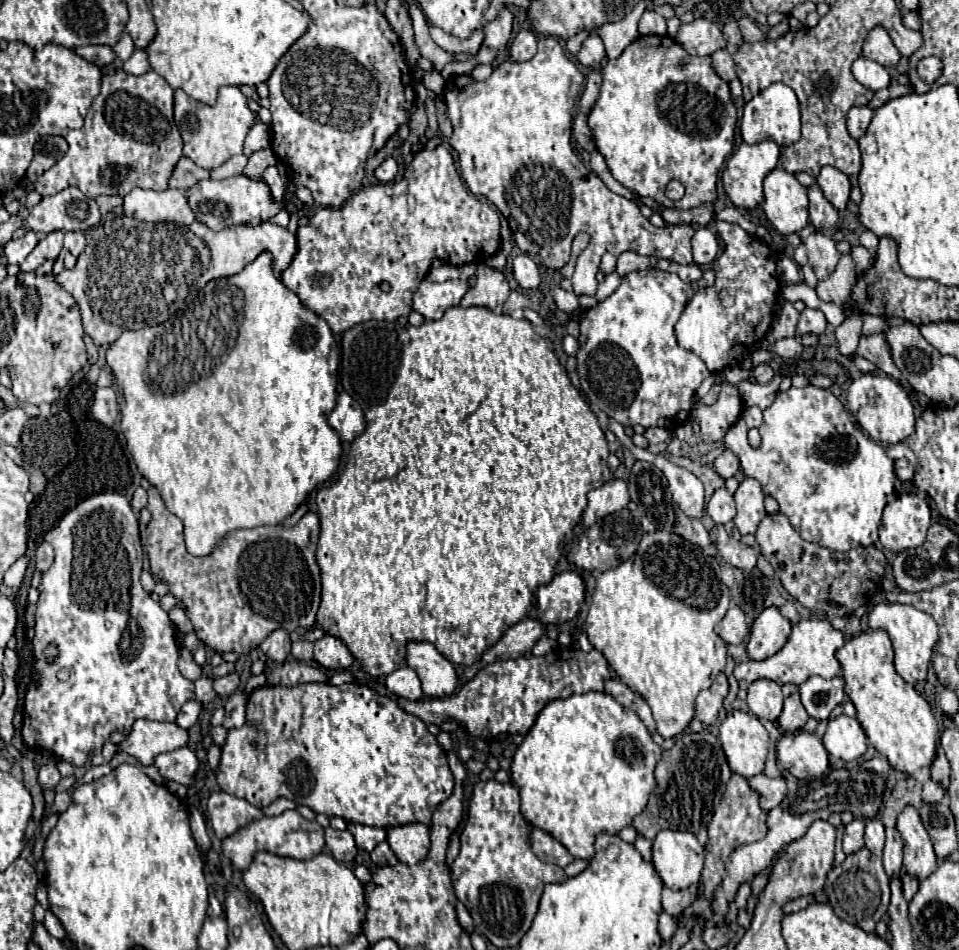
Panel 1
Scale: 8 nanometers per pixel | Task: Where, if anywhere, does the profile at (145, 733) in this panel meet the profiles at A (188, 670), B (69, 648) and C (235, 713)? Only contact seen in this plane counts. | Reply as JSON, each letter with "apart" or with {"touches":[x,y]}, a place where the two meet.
{"A":"apart","B":{"touches":[148,719]},"C":"apart"}

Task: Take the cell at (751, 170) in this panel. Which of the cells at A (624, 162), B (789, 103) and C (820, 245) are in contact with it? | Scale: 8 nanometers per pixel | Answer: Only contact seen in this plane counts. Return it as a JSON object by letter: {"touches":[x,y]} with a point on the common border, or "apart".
{"A":{"touches":[725,162]},"B":{"touches":[764,139]},"C":"apart"}

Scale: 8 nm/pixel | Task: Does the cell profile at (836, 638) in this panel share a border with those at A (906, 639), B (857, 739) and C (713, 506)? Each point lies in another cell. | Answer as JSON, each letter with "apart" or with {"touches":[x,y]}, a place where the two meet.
{"A":"apart","B":"apart","C":"apart"}

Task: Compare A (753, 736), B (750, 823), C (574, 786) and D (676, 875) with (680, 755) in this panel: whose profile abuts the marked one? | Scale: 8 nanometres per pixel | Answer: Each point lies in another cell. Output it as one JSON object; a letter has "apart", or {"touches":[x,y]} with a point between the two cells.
{"A":{"touches":[724,752]},"B":{"touches":[721,801]},"C":{"touches":[652,790]},"D":{"touches":[674,829]}}

